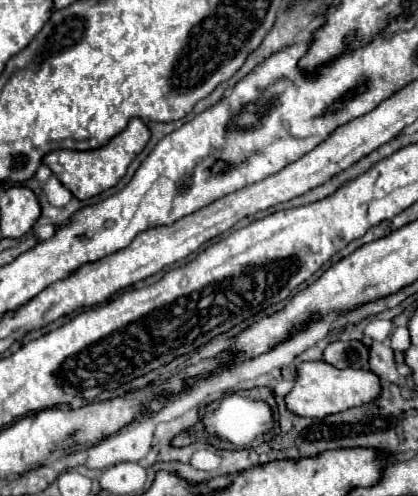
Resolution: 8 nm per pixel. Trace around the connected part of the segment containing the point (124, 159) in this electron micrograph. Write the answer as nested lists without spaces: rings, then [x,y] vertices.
[[[133,118],[123,132],[119,132],[113,140],[109,140],[101,148],[85,150],[85,152],[77,152],[77,150],[55,150],[55,152],[49,152],[43,158],[43,162],[63,182],[63,186],[67,186],[71,190],[73,196],[77,196],[79,200],[87,200],[87,198],[93,198],[93,196],[109,190],[111,186],[115,186],[125,176],[127,166],[145,148],[145,144],[149,142],[149,136],[151,136],[151,132],[143,124],[143,120],[141,118]]]

